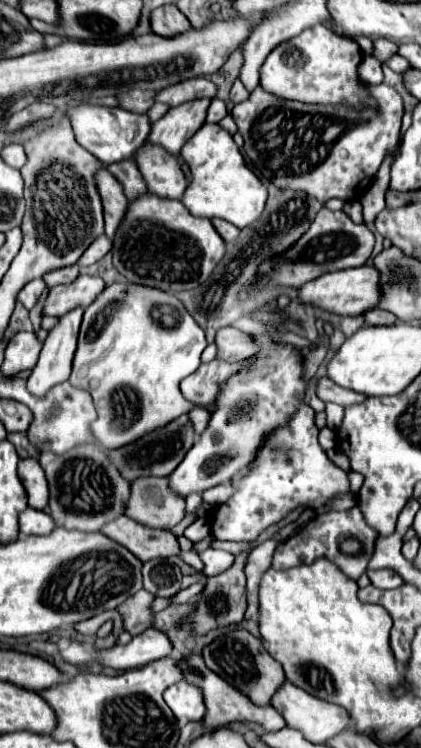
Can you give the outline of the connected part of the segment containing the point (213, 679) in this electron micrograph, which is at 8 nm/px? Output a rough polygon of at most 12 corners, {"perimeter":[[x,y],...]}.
{"perimeter":[[200,654],[178,660],[182,680],[204,694],[204,728],[258,722],[286,728],[272,706],[254,706],[214,674]]}

